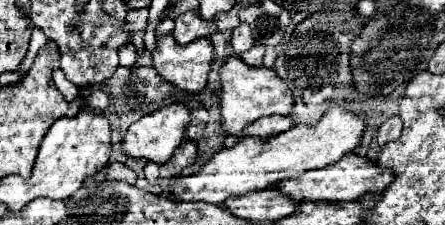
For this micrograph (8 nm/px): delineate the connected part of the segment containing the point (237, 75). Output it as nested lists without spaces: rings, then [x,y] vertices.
[[[229,56],[221,68],[219,98],[223,108],[223,130],[227,134],[239,134],[245,126],[249,126],[261,116],[289,116],[295,108],[291,90],[287,90],[287,84],[275,74],[273,68],[247,66],[239,56]]]

